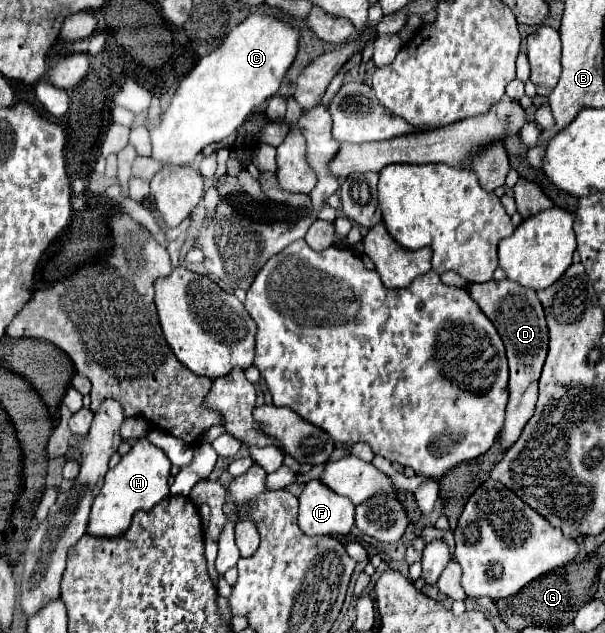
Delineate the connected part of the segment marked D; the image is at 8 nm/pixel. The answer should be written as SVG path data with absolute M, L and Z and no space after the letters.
M504 279L500 283L496 283L496 281L470 283L466 287L466 291L470 291L472 299L476 299L480 309L494 323L494 327L498 329L498 333L506 345L506 357L508 357L508 365L510 365L510 381L508 381L510 401L506 407L506 421L504 421L504 427L500 433L500 441L504 447L510 447L520 437L520 431L532 417L532 411L536 405L538 379L540 379L540 371L544 365L544 355L548 351L548 329L546 329L544 311L536 297L536 291L528 291L526 287L508 283L508 279Z

